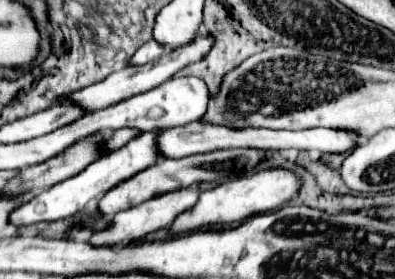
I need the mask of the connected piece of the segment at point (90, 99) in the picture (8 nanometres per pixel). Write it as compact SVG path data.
M202 32L202 34L198 34L192 42L184 44L182 48L170 48L170 50L166 50L158 60L154 60L154 62L150 62L150 64L144 64L144 66L126 66L126 68L122 68L120 72L110 74L104 82L98 82L98 84L92 84L90 88L82 88L82 90L74 92L74 96L68 96L68 100L74 102L74 104L80 104L82 108L86 108L86 112L102 110L102 108L106 108L106 106L110 106L110 104L116 104L118 100L126 100L126 98L130 98L130 96L136 96L136 94L140 94L140 92L148 92L150 88L160 86L162 82L166 82L168 78L172 78L178 70L182 70L184 66L202 60L202 58L210 52L212 46L214 46L214 38L212 38L210 34L204 34L204 32Z

